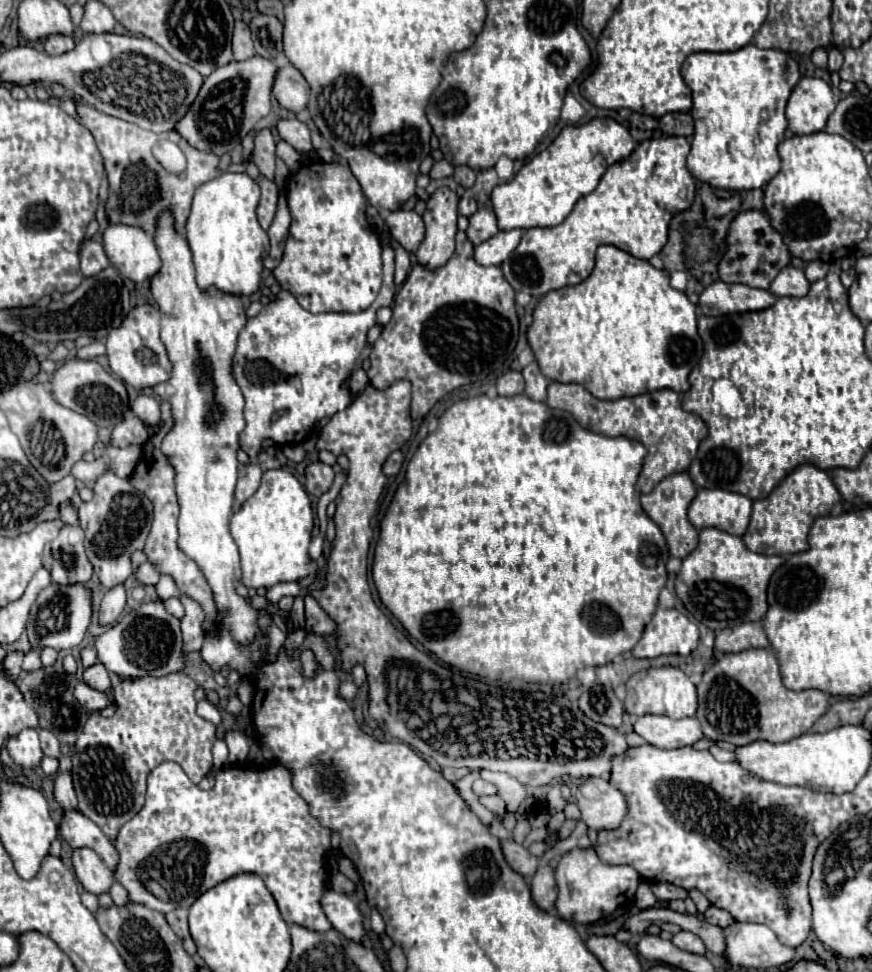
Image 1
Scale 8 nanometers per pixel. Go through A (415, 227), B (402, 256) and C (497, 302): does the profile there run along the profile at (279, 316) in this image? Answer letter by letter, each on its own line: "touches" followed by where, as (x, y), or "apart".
A: touches (389, 234)
B: touches (394, 264)
C: touches (394, 297)

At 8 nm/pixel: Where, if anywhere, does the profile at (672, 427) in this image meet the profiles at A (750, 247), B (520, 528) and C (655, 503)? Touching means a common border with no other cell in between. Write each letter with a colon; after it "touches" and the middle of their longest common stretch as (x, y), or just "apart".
A: apart
B: touches (606, 435)
C: touches (663, 479)

